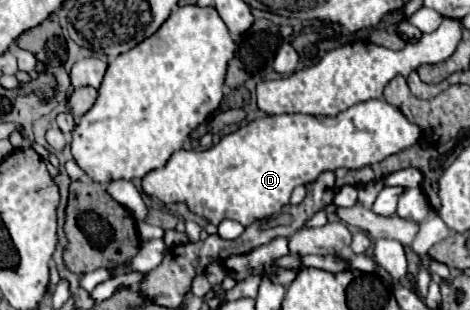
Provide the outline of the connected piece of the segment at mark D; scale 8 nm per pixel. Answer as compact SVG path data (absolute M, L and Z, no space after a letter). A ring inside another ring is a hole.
M384 99L352 105L332 121L300 113L266 115L222 137L206 151L176 151L162 169L154 169L142 179L142 187L164 203L184 201L192 213L206 217L208 223L218 225L222 219L234 219L248 227L288 205L296 185L308 185L320 173L338 167L360 169L382 161L412 147L418 139L420 129Z

